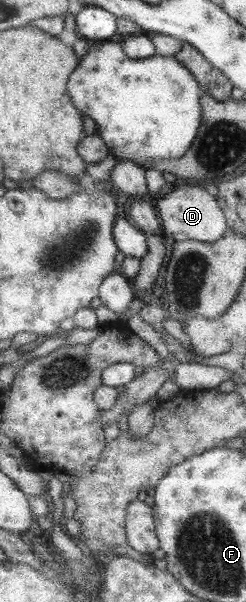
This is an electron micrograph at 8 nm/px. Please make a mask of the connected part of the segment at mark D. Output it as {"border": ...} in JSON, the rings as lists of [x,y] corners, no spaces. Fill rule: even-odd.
{"border":[[[183,187],[183,189],[168,189],[158,198],[156,203],[162,227],[166,233],[177,237],[192,239],[202,242],[216,242],[223,239],[230,230],[228,218],[218,202],[217,196],[201,187]]]}

